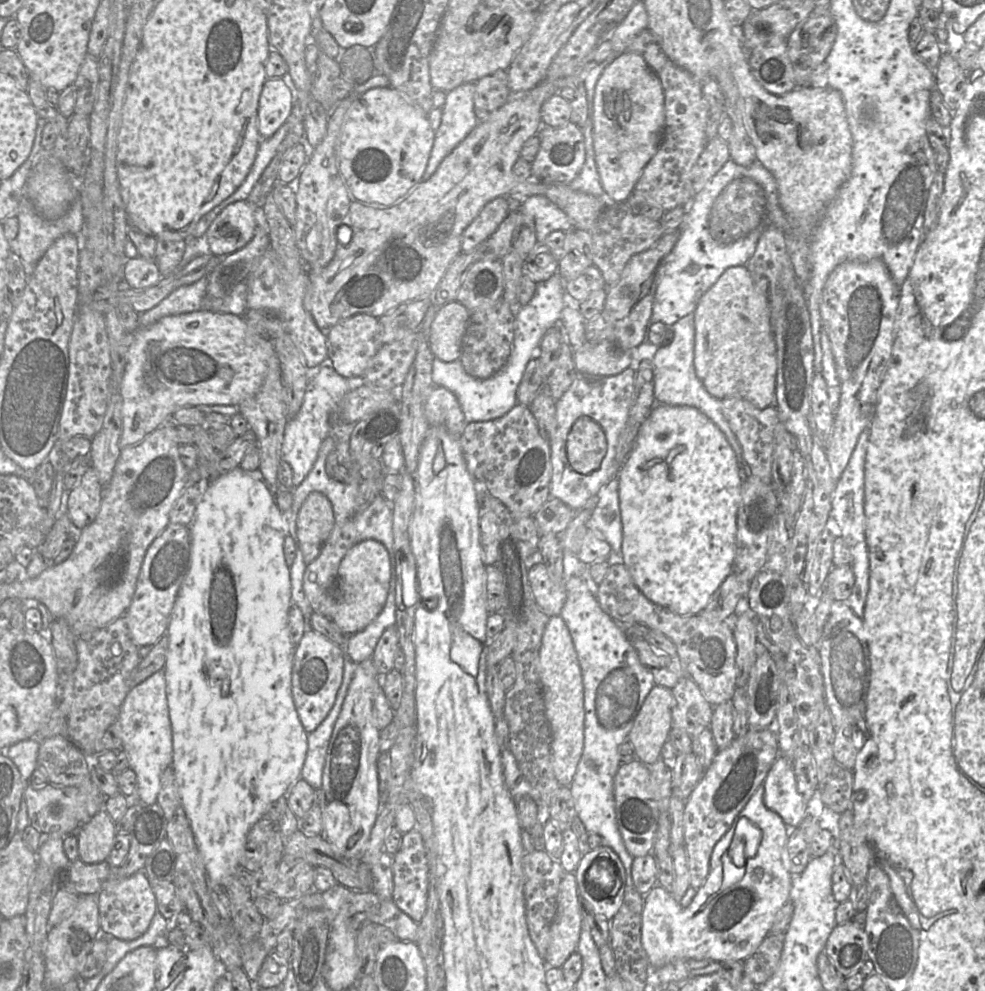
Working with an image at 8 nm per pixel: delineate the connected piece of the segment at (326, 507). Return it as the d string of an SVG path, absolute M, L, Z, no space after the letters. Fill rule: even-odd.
M311 492L300 507L296 520L297 547L306 565L319 555L334 525L329 499L322 493Z

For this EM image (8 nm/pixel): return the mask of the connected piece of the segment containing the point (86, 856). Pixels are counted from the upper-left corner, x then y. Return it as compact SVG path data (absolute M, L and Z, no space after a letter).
M105 810L98 811L75 833L78 841L79 859L86 864L107 860L116 837L115 822Z

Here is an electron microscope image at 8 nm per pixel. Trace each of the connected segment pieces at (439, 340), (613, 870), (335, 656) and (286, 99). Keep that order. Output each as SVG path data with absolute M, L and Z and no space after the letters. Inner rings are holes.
M456 300L441 307L428 333L428 343L435 358L444 362L460 359L469 317L467 308Z
M608 845L599 846L595 849L585 851L574 871L577 881L579 896L586 901L596 915L600 915L607 920L611 920L619 910L625 895L627 877L622 861L616 852Z
M307 628L296 646L291 677L292 697L300 722L307 733L314 731L333 707L343 680L346 657L343 647L311 628Z
M286 77L267 78L258 103L258 131L262 139L271 137L291 114L293 92Z

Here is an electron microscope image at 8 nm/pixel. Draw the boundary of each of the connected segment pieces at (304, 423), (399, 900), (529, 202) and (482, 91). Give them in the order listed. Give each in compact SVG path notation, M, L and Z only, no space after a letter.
M322 365L318 374L308 382L299 411L286 424L281 448L281 460L287 462L292 468L294 488L302 483L312 469L324 439L332 437L335 441L349 441L355 423L331 426L329 417L337 411L340 401L347 392L364 385L362 376L344 378L330 365Z
M417 828L403 834L399 850L392 856L395 905L414 922L420 922L427 909L429 861L421 833Z
M533 195L523 199L507 196L507 198L510 212L521 208L533 218L537 242L540 244L543 244L553 231L569 232L573 229L567 215L545 196Z
M497 70L475 82L474 112L478 121L503 106L513 95L509 89L507 70Z

